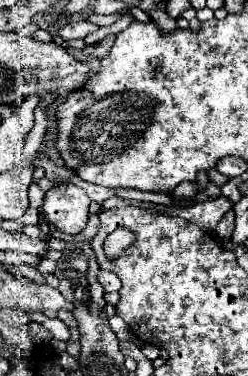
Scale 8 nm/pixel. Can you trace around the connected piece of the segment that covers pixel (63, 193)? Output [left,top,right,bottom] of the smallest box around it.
[43,181,91,235]

